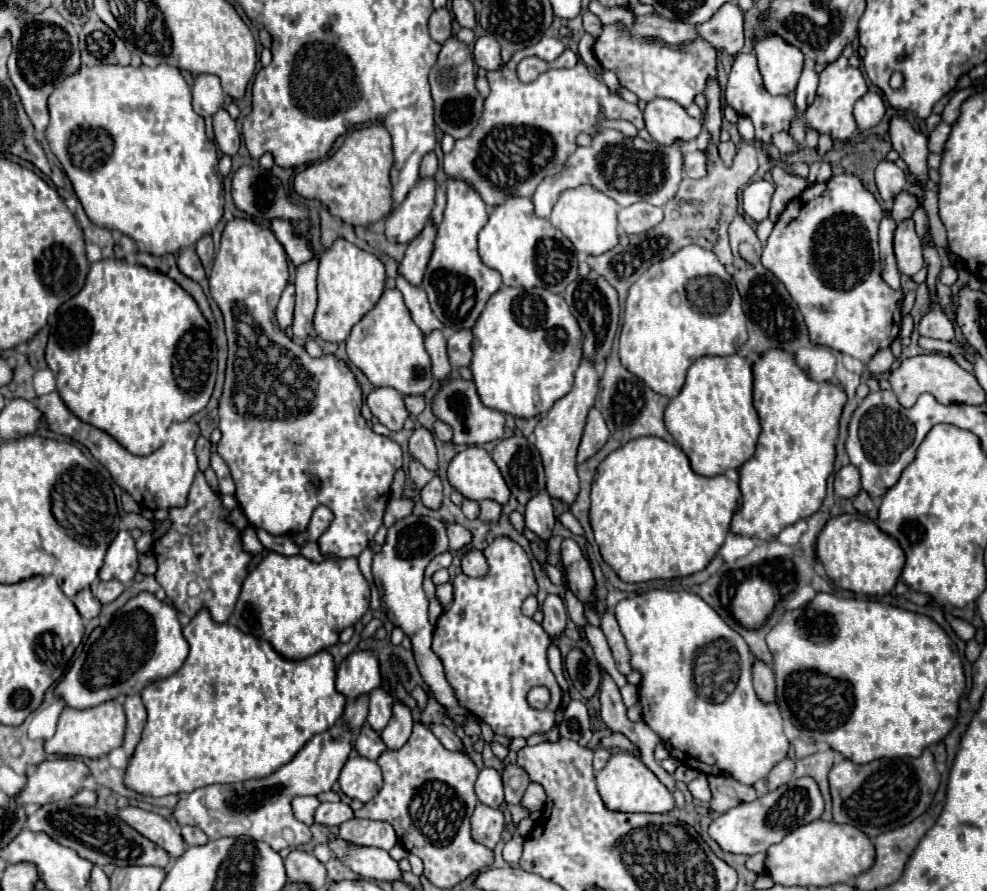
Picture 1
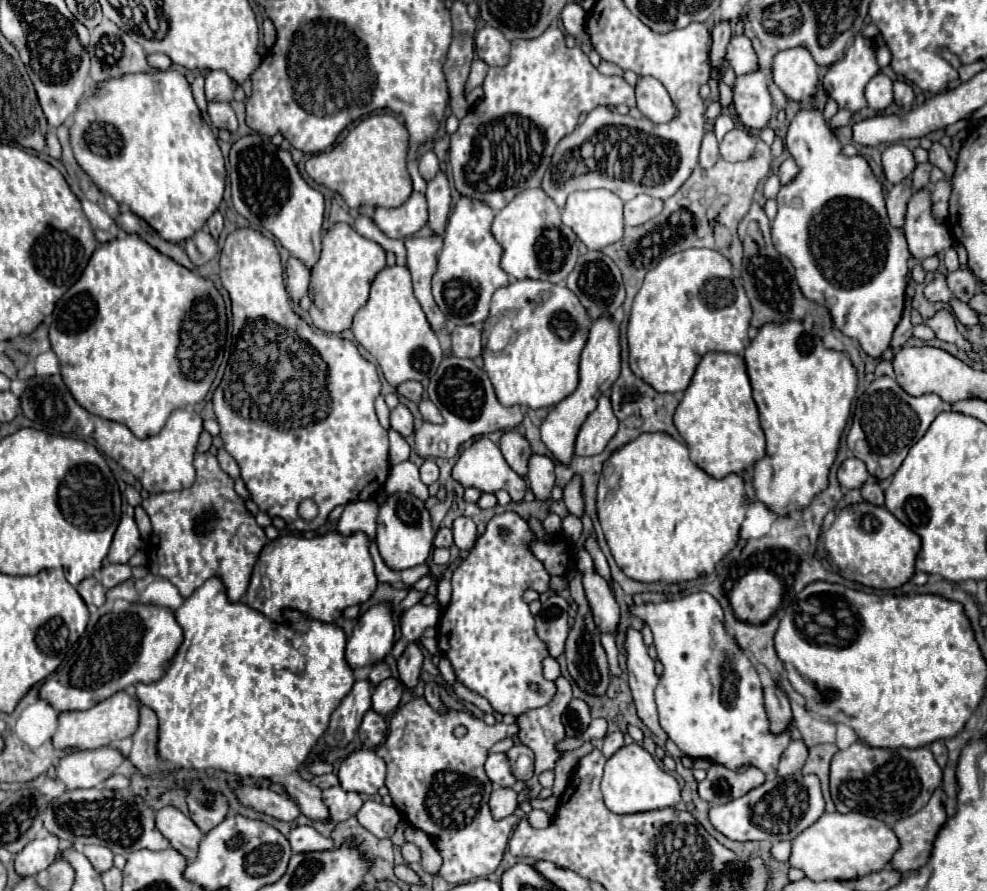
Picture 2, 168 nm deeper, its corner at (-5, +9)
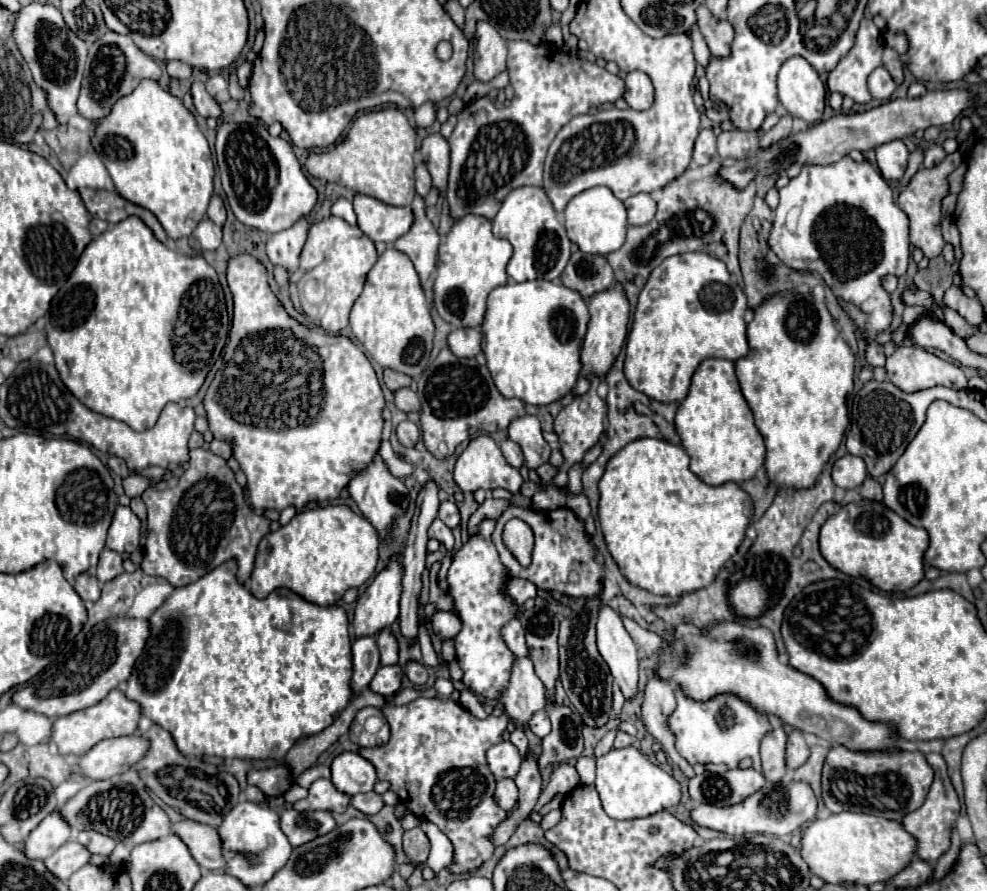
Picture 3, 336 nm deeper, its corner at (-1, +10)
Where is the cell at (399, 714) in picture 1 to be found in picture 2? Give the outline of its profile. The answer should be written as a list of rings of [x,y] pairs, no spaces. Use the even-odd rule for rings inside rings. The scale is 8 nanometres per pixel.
[[[409,644],[405,654],[397,660],[397,672],[399,672],[399,680],[403,682],[405,688],[415,688],[419,682],[419,674],[421,674],[421,664],[423,664],[423,654],[419,650],[417,644]]]

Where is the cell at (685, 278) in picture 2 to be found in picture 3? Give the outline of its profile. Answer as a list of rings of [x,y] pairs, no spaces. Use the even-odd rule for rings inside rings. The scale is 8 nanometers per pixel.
[[[683,253],[667,257],[651,271],[649,281],[639,293],[635,321],[625,345],[625,377],[629,385],[661,403],[683,401],[689,391],[691,377],[701,361],[709,357],[737,361],[749,353],[743,321],[745,309],[747,297],[739,285],[731,281],[731,275],[721,259],[715,259],[707,253]]]

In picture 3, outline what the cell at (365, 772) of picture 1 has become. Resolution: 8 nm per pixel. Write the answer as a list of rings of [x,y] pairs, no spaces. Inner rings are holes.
[[[345,751],[337,755],[331,763],[331,781],[337,787],[337,791],[353,797],[357,793],[373,791],[377,775],[375,767],[359,753]]]

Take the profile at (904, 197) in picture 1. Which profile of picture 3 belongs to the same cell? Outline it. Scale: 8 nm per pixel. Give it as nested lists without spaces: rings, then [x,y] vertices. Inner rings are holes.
[[[933,143],[933,145],[929,145],[929,147],[925,149],[925,161],[923,161],[923,165],[925,165],[925,167],[933,167],[933,165],[941,163],[943,159],[945,159],[943,147],[941,147],[939,143]]]

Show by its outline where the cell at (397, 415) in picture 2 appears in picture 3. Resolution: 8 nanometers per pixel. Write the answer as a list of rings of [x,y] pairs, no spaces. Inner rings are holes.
[[[401,421],[397,425],[397,439],[403,447],[415,447],[415,443],[419,439],[419,427],[411,421]]]

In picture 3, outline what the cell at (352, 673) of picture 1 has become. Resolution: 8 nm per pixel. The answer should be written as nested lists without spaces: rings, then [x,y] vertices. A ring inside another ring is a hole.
[[[393,555],[389,565],[373,577],[367,589],[359,595],[355,607],[355,637],[377,635],[381,629],[393,625],[399,615],[403,563],[399,555]]]

